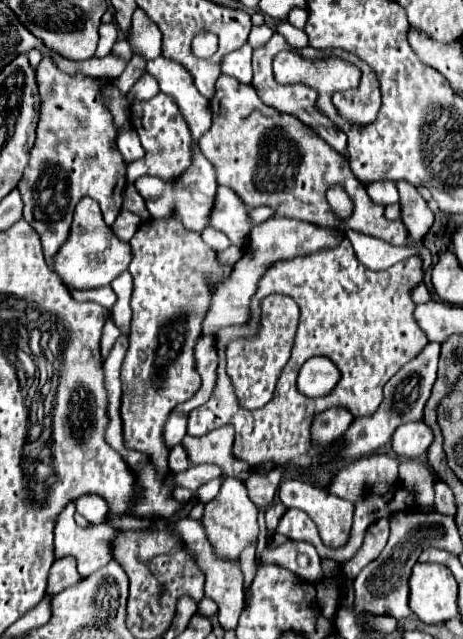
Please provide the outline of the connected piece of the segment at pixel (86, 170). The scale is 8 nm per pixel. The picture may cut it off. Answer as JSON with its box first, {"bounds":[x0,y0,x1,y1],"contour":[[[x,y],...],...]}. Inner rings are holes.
{"bounds":[17,59,127,265],"contour":[[[43,59],[37,67],[39,97],[43,109],[37,123],[37,139],[31,149],[31,159],[17,185],[25,209],[23,219],[39,233],[45,261],[51,265],[51,257],[67,239],[73,211],[81,197],[97,199],[105,223],[111,227],[121,211],[123,191],[127,185],[125,161],[115,147],[115,127],[109,109],[101,97],[103,79],[85,75],[67,75],[59,71],[51,59]],[[69,201],[61,219],[61,205]]]}

